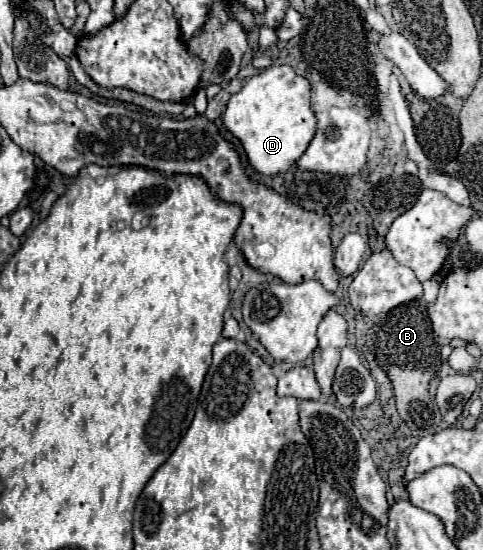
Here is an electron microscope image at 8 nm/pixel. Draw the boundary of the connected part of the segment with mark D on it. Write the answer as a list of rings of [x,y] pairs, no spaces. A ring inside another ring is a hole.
[[[271,65],[251,77],[239,93],[235,93],[223,113],[223,127],[241,141],[249,165],[259,175],[285,173],[305,153],[311,143],[317,119],[311,111],[311,85],[289,65]]]

